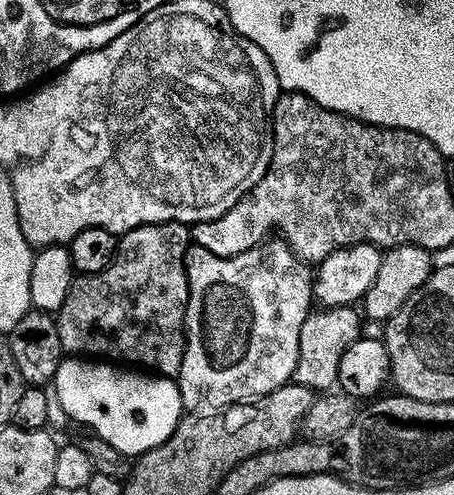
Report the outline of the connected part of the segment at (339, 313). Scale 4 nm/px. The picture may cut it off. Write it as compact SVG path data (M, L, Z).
M349 305L318 307L307 313L304 327L300 327L300 355L296 359L296 371L292 378L293 384L303 385L315 391L333 390L338 379L340 355L344 355L344 351L348 351L348 347L352 347L352 343L356 343L356 339L363 336L362 325L364 326L364 321L359 310Z

